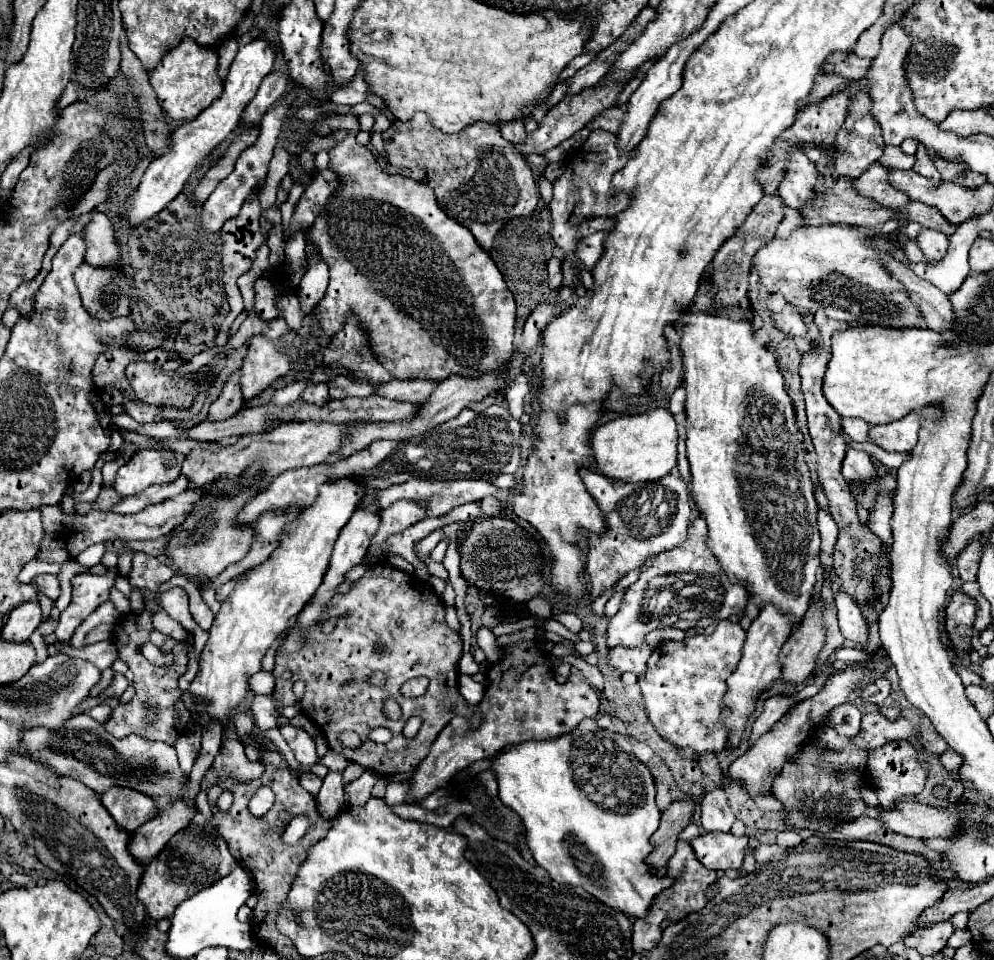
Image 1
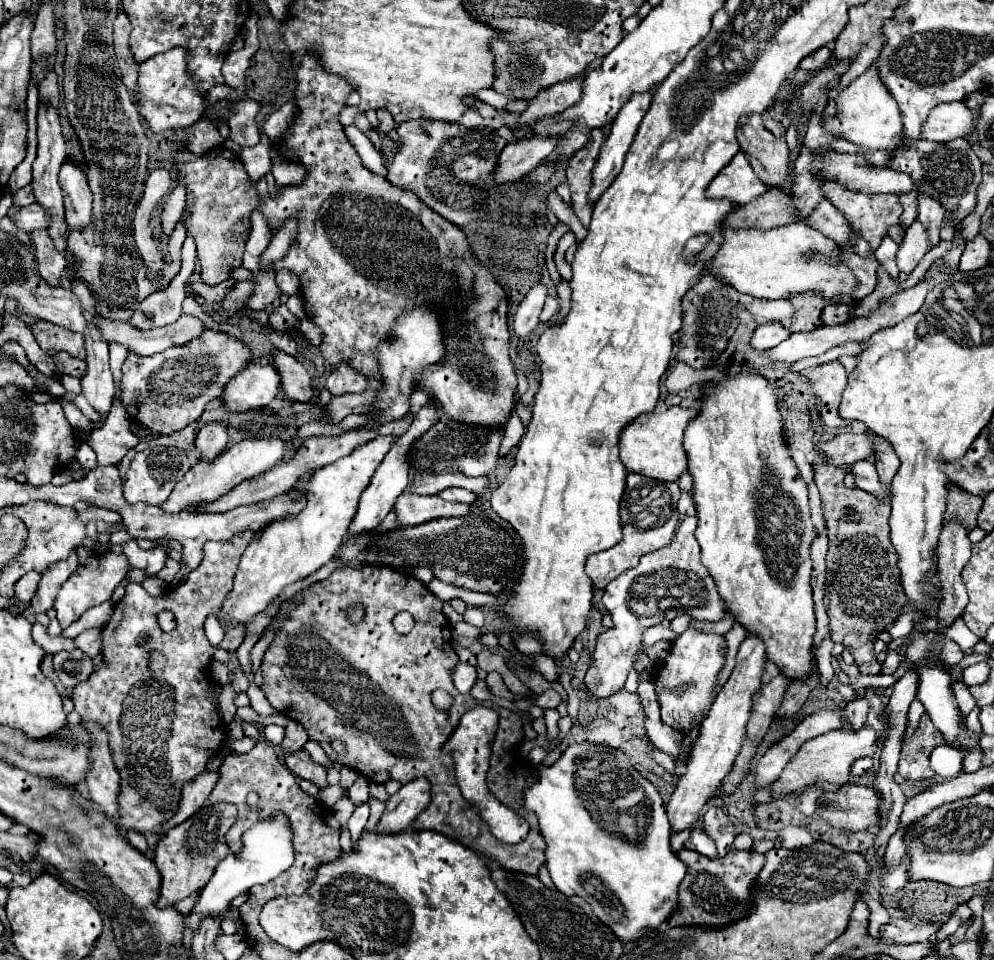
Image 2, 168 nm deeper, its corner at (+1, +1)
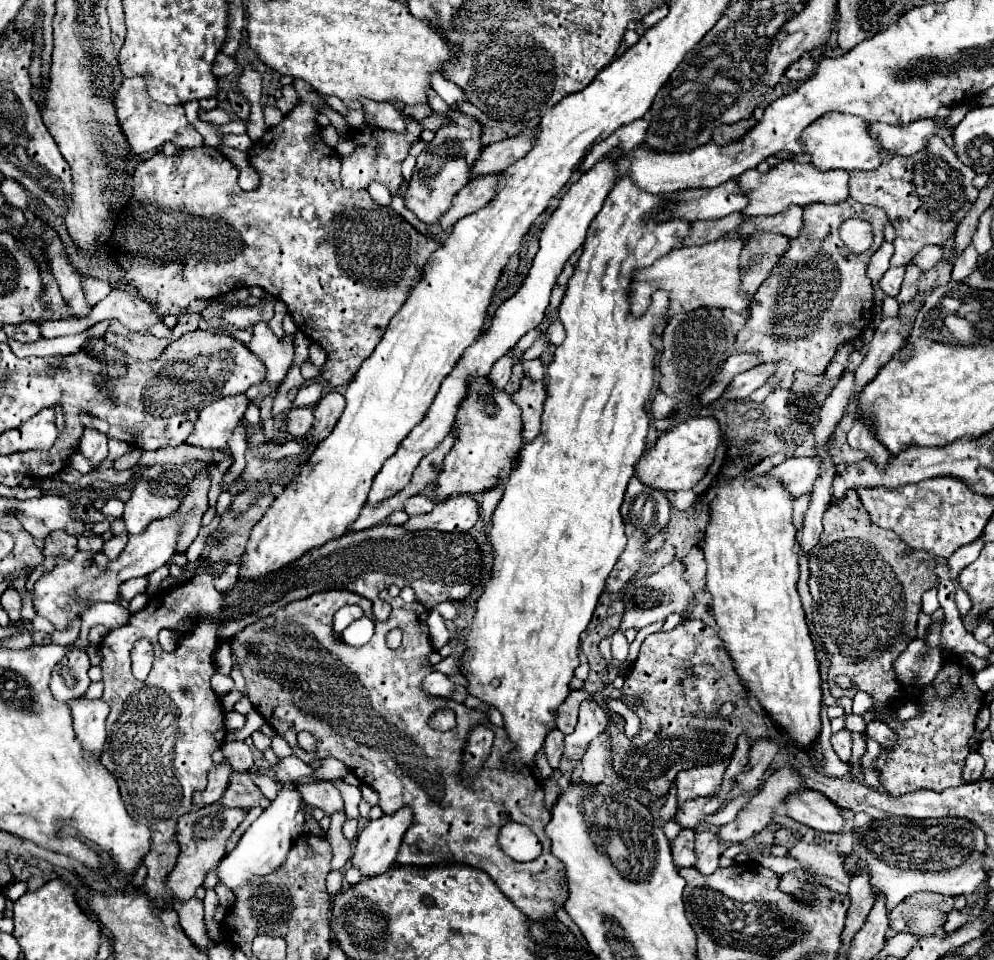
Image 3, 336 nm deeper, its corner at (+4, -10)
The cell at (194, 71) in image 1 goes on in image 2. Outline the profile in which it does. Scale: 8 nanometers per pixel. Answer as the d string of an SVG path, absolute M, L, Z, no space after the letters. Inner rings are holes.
M173 47L139 65L139 89L141 89L139 113L145 117L145 121L151 125L151 131L155 133L165 129L191 127L205 113L207 99L197 89L197 83L193 83L193 77L187 69L187 57L189 51L185 47Z

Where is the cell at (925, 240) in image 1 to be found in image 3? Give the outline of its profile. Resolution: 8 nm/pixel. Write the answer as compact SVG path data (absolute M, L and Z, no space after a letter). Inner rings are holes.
M890 268L890 270L882 276L880 288L882 288L882 292L884 292L886 296L898 296L900 284L902 284L902 280L904 280L904 270L906 270L906 268Z

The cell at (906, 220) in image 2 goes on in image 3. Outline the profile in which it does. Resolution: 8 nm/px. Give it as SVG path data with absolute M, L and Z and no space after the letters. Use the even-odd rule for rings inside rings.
M930 136L930 144L914 156L898 156L882 150L882 164L876 170L850 172L850 196L862 204L878 206L886 212L896 230L894 256L890 266L906 266L926 244L942 244L972 208L978 190L972 184L974 170L966 168L954 150L940 136Z

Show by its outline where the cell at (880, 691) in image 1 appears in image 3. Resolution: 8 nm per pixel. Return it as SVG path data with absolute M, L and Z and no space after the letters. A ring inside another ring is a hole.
M840 730L832 736L832 746L844 764L850 764L850 748L852 748L850 734L852 734L850 730Z

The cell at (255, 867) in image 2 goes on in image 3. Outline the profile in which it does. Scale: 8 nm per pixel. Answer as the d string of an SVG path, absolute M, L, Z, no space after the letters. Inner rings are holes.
M296 786L280 788L278 796L264 808L264 812L244 832L236 850L230 852L220 862L218 876L220 876L222 884L226 884L228 888L236 888L236 886L244 886L254 876L266 876L266 874L278 870L284 864L290 848L294 846L294 840L298 840L298 836L302 836L304 818L306 818L306 802L302 800L298 788Z

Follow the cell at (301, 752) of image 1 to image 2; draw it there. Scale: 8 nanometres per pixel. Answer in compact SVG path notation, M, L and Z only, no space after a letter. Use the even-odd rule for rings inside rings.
M305 749L285 753L285 755L283 755L283 763L285 763L295 775L299 775L301 779L309 779L309 781L313 781L317 787L327 787L327 773L325 773L325 769L323 769L319 763L315 763Z

